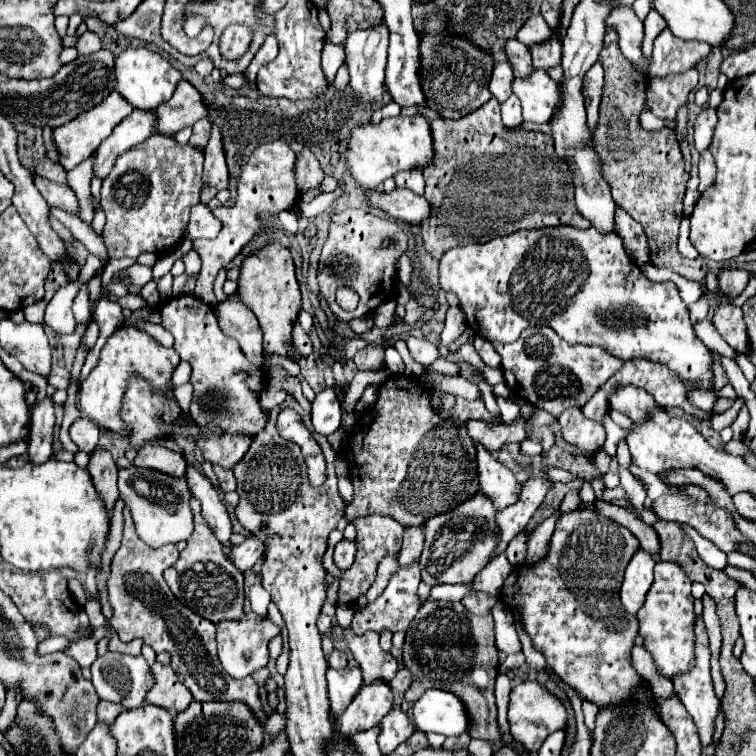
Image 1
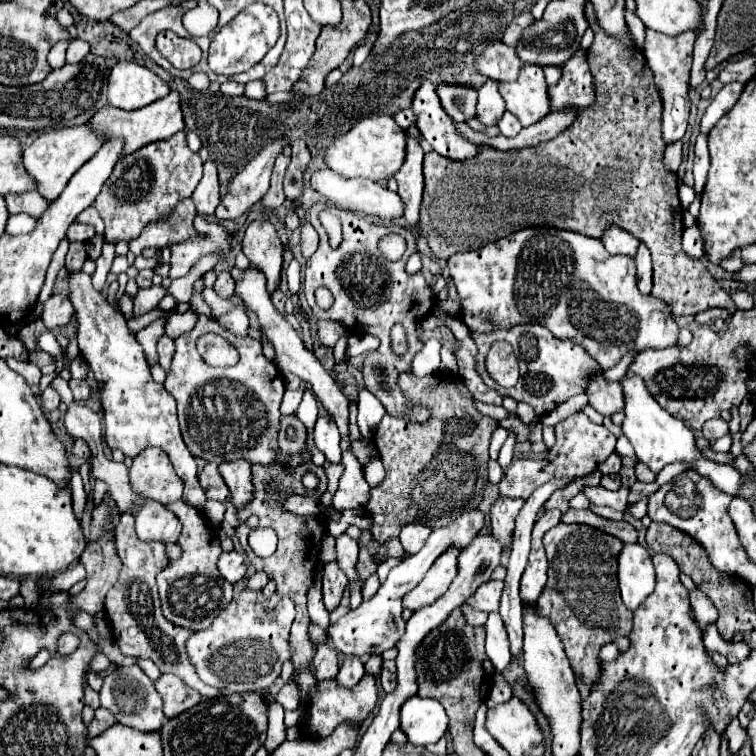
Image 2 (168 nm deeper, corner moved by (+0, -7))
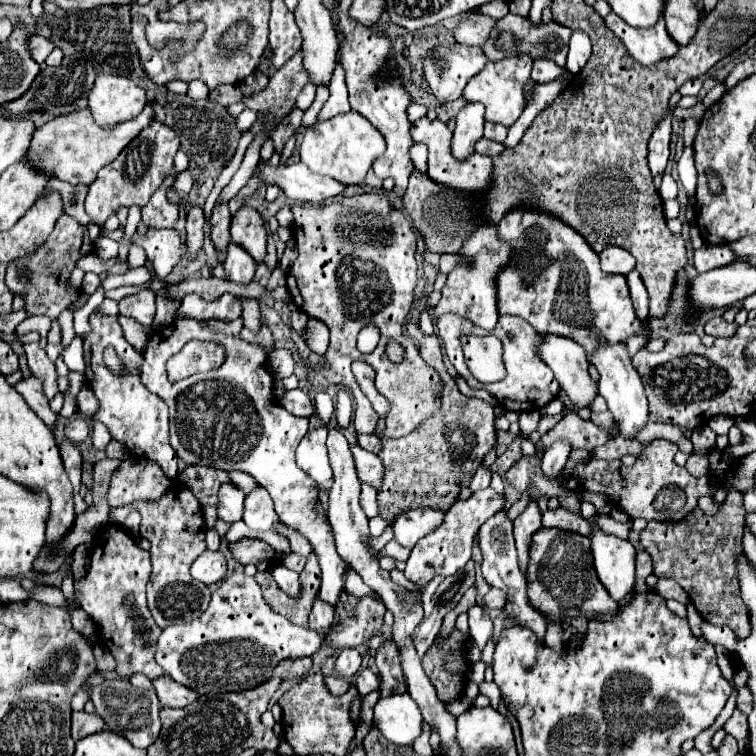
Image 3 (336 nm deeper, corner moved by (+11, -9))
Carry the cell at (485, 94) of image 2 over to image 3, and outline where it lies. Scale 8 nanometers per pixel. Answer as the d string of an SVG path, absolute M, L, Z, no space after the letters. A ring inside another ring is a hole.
M465 104L457 114L457 124L451 138L451 152L455 160L467 160L473 154L473 146L483 138L483 104Z

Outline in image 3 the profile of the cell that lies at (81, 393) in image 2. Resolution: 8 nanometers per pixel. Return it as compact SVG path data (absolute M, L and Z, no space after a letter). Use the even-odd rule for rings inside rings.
M83 386L81 392L77 394L77 402L79 402L79 412L85 418L91 418L97 414L97 398L93 396L93 392L87 386Z

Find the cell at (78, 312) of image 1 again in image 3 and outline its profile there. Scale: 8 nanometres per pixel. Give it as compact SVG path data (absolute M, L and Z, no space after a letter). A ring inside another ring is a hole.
M104 237L97 240L95 253L103 260L109 260L118 256L118 243L110 238Z

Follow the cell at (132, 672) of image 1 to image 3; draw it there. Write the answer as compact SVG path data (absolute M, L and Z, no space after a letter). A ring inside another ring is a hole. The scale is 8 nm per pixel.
M105 680L103 684L95 686L91 692L91 700L95 704L95 712L105 720L107 728L111 732L117 732L119 736L125 736L133 746L147 750L159 736L161 720L159 720L159 702L157 694L135 688L127 680Z

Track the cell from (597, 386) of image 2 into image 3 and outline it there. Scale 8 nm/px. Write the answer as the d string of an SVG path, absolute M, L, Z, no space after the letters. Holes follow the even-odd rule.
M543 334L541 344L537 346L537 356L541 356L541 360L553 370L557 382L573 404L587 408L593 402L597 384L587 372L587 354L581 344L569 336Z

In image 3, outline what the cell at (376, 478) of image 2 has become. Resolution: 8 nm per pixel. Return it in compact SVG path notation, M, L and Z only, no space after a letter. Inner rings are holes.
M363 484L361 488L361 508L369 518L379 516L379 506L377 506L377 492L369 484Z

